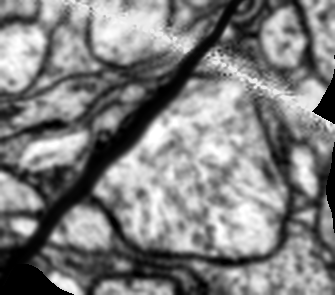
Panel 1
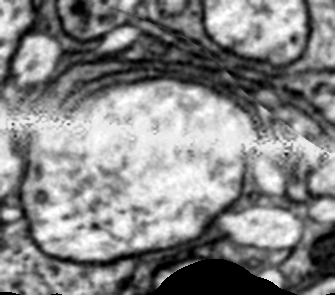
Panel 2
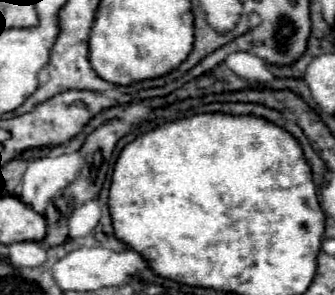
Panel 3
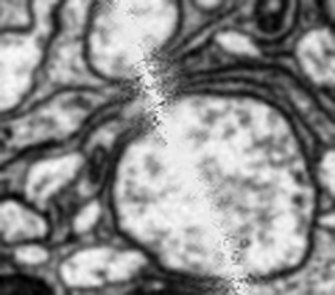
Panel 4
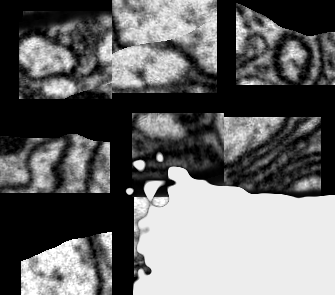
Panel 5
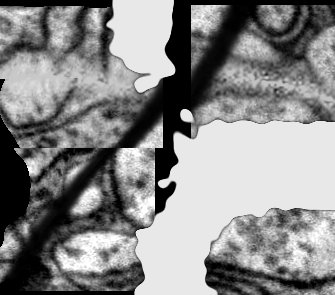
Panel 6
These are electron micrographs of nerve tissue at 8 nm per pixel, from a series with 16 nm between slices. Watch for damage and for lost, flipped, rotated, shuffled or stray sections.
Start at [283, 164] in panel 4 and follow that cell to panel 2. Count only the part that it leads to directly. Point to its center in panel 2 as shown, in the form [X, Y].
[121, 167]

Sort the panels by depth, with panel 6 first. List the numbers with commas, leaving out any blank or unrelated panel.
6, 1, 5, 4, 3, 2

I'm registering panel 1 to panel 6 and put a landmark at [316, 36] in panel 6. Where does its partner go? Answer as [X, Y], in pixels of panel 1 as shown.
[270, 16]

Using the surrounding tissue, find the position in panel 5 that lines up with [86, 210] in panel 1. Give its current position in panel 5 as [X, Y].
[166, 54]

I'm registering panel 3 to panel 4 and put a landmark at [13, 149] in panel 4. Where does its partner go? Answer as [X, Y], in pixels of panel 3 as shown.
[14, 149]

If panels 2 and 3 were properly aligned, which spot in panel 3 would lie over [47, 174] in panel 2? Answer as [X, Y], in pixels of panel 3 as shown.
[296, 204]

